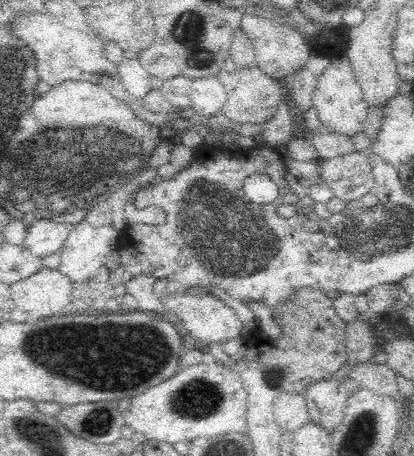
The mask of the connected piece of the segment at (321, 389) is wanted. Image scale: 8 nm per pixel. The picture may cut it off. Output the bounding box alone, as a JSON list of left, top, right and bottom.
[302,375,350,433]

